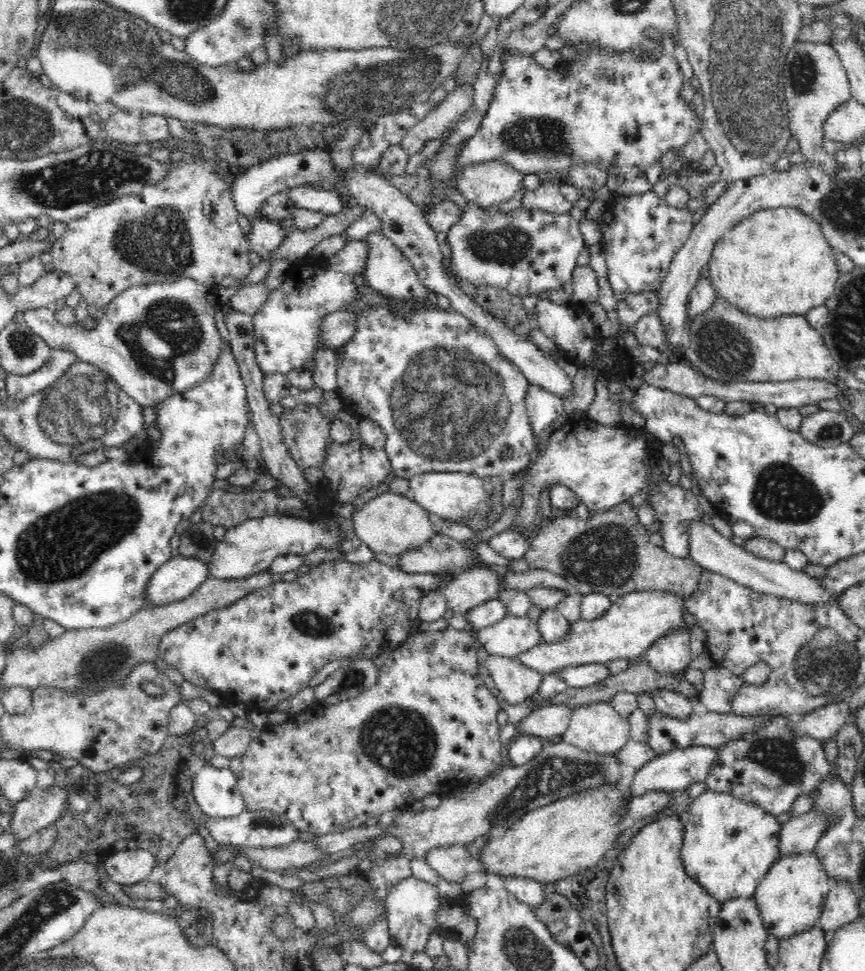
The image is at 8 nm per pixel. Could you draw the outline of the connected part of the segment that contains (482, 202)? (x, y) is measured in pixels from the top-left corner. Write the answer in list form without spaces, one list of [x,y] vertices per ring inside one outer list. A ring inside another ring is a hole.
[[[504,161],[474,162],[458,174],[457,190],[482,208],[510,200],[522,188],[523,174]]]

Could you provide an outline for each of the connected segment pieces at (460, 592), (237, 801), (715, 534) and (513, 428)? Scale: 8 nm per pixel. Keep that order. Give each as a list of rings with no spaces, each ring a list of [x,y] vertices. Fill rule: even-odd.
[[[479,564],[453,577],[440,590],[447,600],[447,608],[466,614],[487,600],[498,598],[501,590],[500,571],[496,567]]]
[[[207,763],[192,779],[191,794],[205,815],[222,819],[244,812],[245,801],[237,788],[237,778],[232,770],[218,769]]]
[[[694,520],[690,524],[687,534],[689,534],[689,556],[705,570],[722,574],[722,576],[731,578],[734,582],[746,586],[752,591],[770,595],[772,598],[776,596],[800,601],[806,605],[820,603],[837,605],[839,594],[832,594],[829,590],[824,590],[818,579],[810,577],[803,570],[797,571],[790,568],[784,560],[778,562],[756,558],[741,546],[722,536],[711,524],[706,524],[702,520]]]
[[[428,303],[412,314],[406,313],[408,311],[406,307],[403,309],[403,312],[396,312],[395,315],[384,306],[376,306],[376,308],[370,308],[367,311],[352,308],[352,312],[357,314],[356,332],[338,351],[342,358],[337,368],[337,394],[342,399],[343,410],[356,418],[372,419],[384,429],[387,434],[384,447],[396,477],[409,479],[427,472],[466,472],[482,478],[498,475],[507,477],[513,473],[524,471],[537,453],[536,436],[525,405],[530,383],[524,374],[514,363],[504,357],[486,329],[475,326],[462,314],[452,309],[443,310]]]

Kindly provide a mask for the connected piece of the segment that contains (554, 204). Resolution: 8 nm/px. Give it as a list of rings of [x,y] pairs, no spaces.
[[[543,179],[542,184],[536,190],[526,189],[522,195],[521,208],[540,209],[554,214],[569,213],[573,206],[561,195],[560,184],[550,183]]]

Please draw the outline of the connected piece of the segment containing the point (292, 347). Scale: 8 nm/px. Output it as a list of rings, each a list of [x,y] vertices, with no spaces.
[[[352,239],[340,252],[327,259],[305,260],[299,264],[294,263],[293,267],[287,272],[286,282],[282,286],[272,290],[264,306],[251,316],[254,324],[255,338],[255,362],[264,377],[280,372],[288,375],[296,368],[305,369],[310,358],[314,358],[318,352],[318,342],[320,342],[320,330],[322,322],[333,313],[341,309],[351,309],[357,295],[357,286],[354,284],[354,276],[362,275],[367,268],[369,258],[369,243],[364,239]]]

